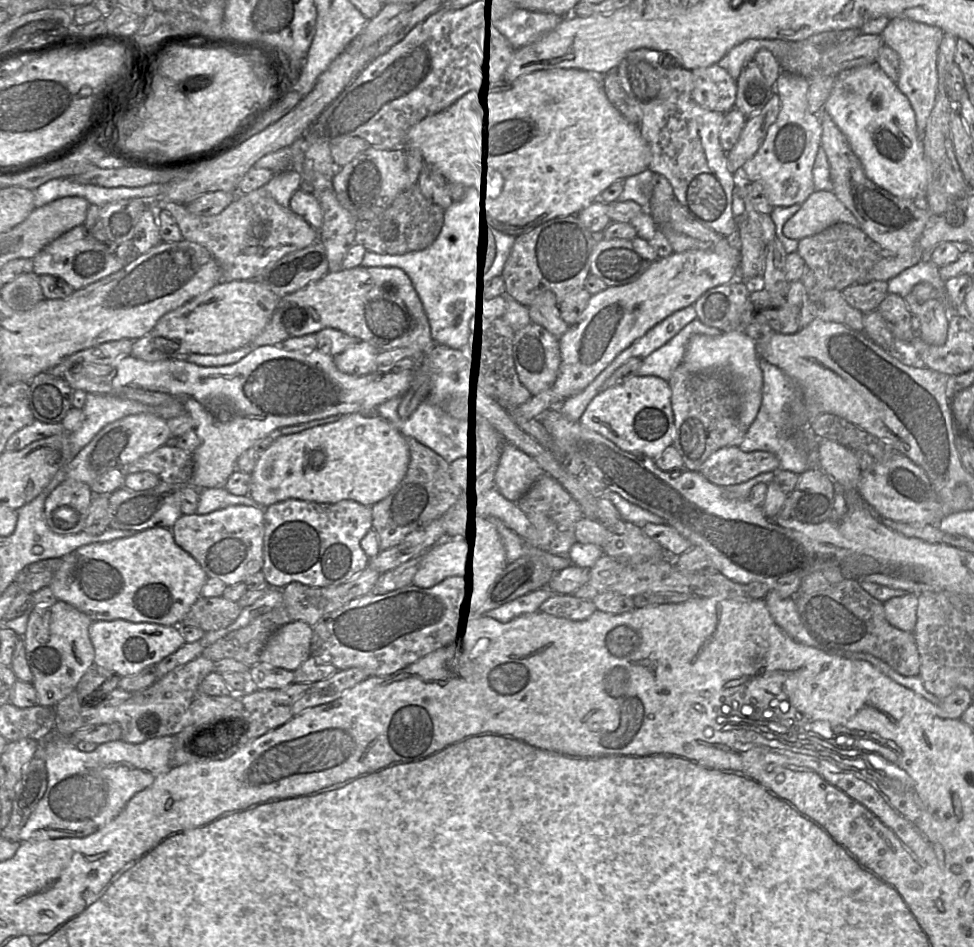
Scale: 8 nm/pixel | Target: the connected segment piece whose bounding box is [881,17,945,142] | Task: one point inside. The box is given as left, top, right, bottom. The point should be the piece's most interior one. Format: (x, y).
(917, 44)

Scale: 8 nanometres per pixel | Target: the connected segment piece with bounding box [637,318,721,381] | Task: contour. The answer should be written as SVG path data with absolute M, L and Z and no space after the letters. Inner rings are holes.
M698 318L688 323L676 336L669 340L666 344L652 352L649 356L642 360L641 366L637 371L640 376L657 376L669 381L675 369L682 364L682 360L686 351L689 340L696 334L718 335L719 329L704 325Z

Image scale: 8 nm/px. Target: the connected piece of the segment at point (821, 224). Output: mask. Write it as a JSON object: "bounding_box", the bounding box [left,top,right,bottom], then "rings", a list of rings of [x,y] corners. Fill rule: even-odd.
{"bounding_box":[783,190,859,241],"rings":[[[816,190],[801,204],[799,211],[788,219],[783,232],[788,238],[799,241],[840,222],[859,228],[858,221],[834,192]]]}

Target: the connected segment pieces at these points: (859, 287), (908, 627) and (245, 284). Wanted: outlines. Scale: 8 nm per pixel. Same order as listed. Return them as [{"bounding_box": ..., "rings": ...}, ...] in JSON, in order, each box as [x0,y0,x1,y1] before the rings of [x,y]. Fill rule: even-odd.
[{"bounding_box":[842,281,888,314],"rings":[[[872,281],[846,287],[842,294],[847,303],[863,314],[876,310],[888,294],[886,281]]]},{"bounding_box":[883,593,917,632],"rings":[[[907,593],[902,597],[893,597],[883,604],[885,617],[892,626],[906,632],[914,632],[917,619],[917,594]]]},{"bounding_box":[148,280,281,354],"rings":[[[256,280],[220,282],[182,306],[163,315],[148,333],[179,344],[187,354],[222,354],[249,345],[269,323],[281,300]]]}]

